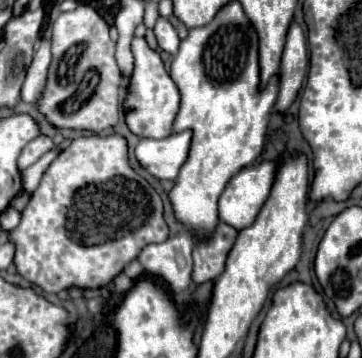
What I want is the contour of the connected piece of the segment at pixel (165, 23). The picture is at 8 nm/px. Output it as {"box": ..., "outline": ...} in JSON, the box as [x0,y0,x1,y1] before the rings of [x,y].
{"box":[154,17,180,55],"outline":[[[158,17],[156,27],[154,27],[154,33],[156,33],[158,45],[160,45],[162,51],[168,51],[172,55],[178,51],[178,45],[180,45],[178,33],[176,33],[176,29],[172,27],[172,23],[166,17]]]}

